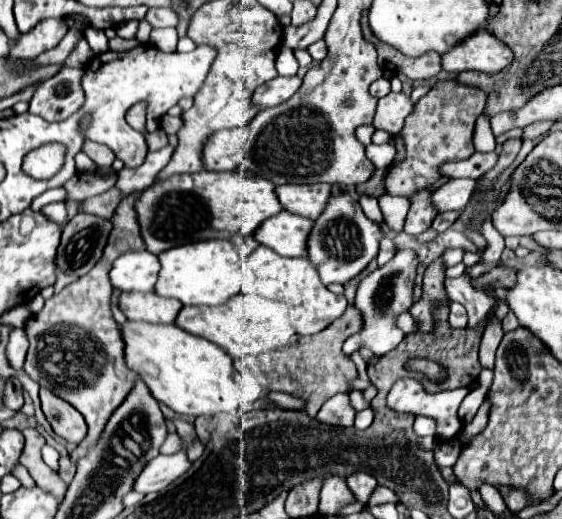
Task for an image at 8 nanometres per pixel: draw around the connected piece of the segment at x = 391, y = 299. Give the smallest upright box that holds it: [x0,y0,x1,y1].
[342,249,418,357]

